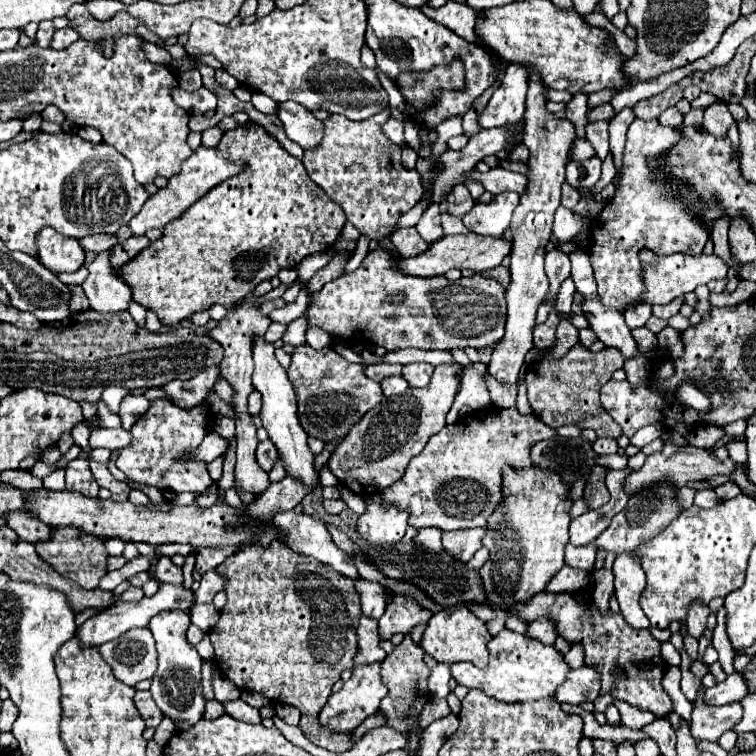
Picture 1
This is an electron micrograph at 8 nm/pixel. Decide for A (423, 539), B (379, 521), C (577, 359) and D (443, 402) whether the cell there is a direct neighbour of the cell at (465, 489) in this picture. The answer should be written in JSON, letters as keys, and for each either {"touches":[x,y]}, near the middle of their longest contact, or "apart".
{"A":{"touches":[431,527]},"B":{"touches":[395,505]},"C":{"touches":[540,419]},"D":{"touches":[411,460]}}

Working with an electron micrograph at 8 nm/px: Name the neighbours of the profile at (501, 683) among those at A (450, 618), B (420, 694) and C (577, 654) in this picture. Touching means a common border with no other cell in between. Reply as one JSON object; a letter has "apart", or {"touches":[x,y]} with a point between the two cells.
{"A":{"touches":[472,663]},"B":"apart","C":{"touches":[565,662]}}

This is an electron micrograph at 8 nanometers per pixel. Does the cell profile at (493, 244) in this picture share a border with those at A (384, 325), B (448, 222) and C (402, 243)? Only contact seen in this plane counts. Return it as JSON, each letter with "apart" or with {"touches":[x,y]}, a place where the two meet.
{"A":{"touches":[414,275]},"B":{"touches":[457,234]},"C":{"touches":[417,254]}}

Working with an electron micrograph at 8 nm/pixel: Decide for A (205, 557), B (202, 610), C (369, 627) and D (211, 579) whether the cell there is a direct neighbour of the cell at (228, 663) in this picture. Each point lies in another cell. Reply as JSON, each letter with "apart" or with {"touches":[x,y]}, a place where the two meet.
{"A":{"touches":[226,559]},"B":{"touches":[216,623]},"C":{"touches":[356,640]},"D":{"touches":[223,577]}}

